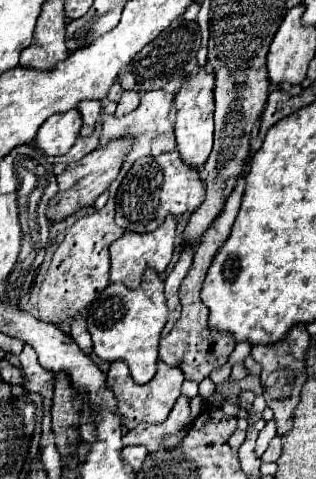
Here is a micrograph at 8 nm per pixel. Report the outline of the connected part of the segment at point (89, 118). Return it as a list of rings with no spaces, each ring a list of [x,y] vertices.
[[[83,100],[77,110],[81,112],[83,116],[83,128],[81,128],[81,136],[87,138],[93,134],[95,130],[95,124],[97,124],[97,118],[101,114],[101,102],[99,100]]]

